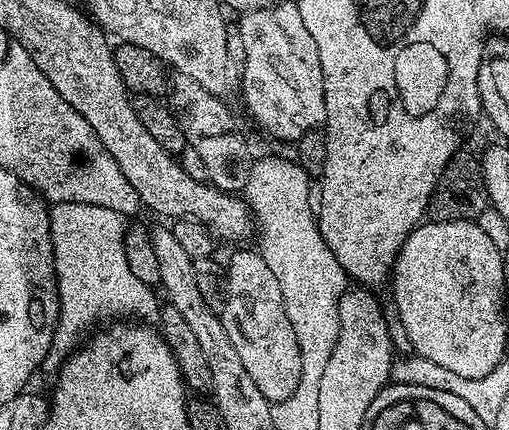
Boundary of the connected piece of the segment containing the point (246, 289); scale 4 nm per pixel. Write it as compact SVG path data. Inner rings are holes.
M249 248L234 249L237 251L227 261L225 309L220 311L221 323L225 325L227 336L231 336L231 344L235 344L235 352L239 352L243 368L247 368L251 380L255 380L255 388L263 392L270 404L276 404L289 398L299 384L299 340L295 340L295 328L291 328L291 320L287 320L283 292L275 272L267 268L267 260L263 260L260 252L245 249Z

